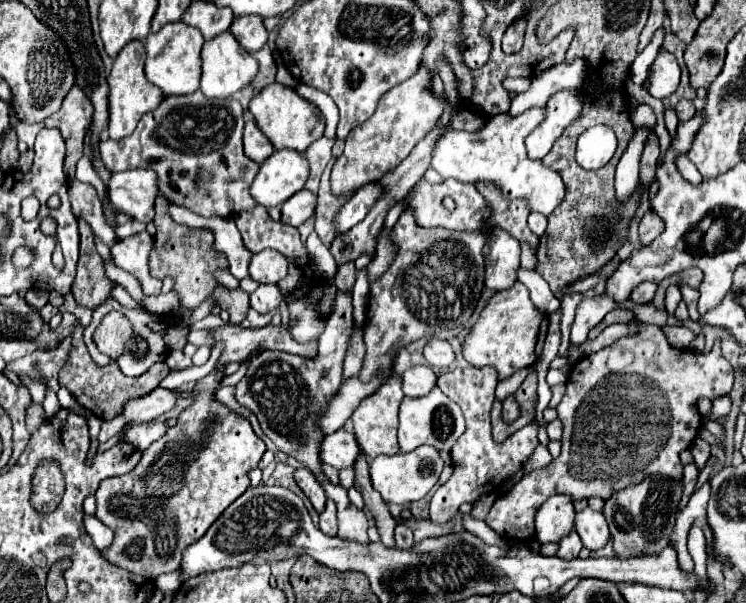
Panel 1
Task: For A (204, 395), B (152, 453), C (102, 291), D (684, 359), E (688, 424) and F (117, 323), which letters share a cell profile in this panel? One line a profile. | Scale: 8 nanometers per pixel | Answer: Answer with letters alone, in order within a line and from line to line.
A B
C
D E
F

